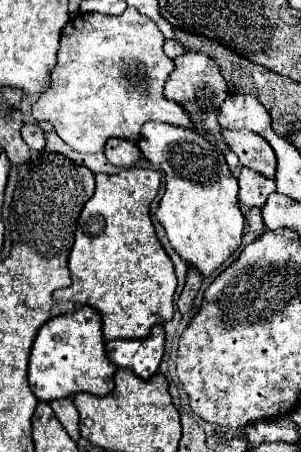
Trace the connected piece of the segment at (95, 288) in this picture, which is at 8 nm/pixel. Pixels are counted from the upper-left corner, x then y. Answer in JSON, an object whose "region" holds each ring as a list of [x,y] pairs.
{"region":[[[130,167],[116,175],[106,175],[106,173],[96,175],[96,191],[80,213],[76,241],[68,257],[72,285],[52,293],[56,301],[74,301],[96,309],[102,317],[102,333],[106,341],[144,339],[154,325],[166,323],[174,315],[174,303],[172,303],[176,291],[174,267],[170,257],[162,249],[154,225],[150,221],[150,203],[158,193],[158,185],[160,185],[160,173],[142,167]]]}

